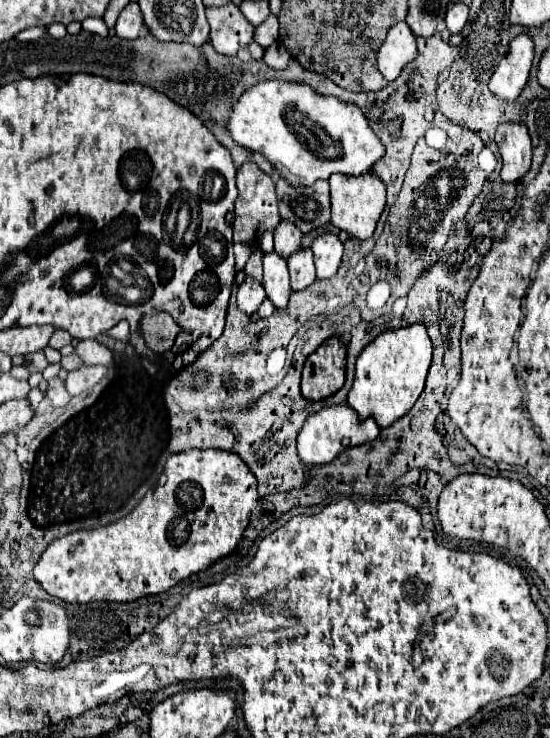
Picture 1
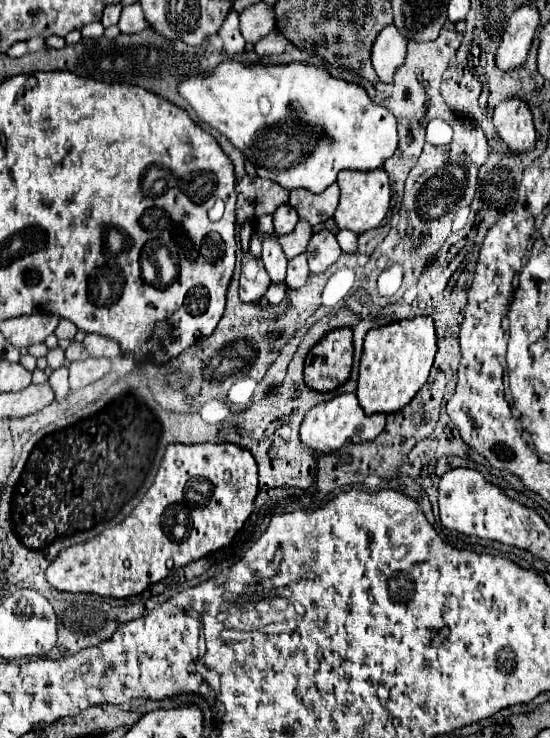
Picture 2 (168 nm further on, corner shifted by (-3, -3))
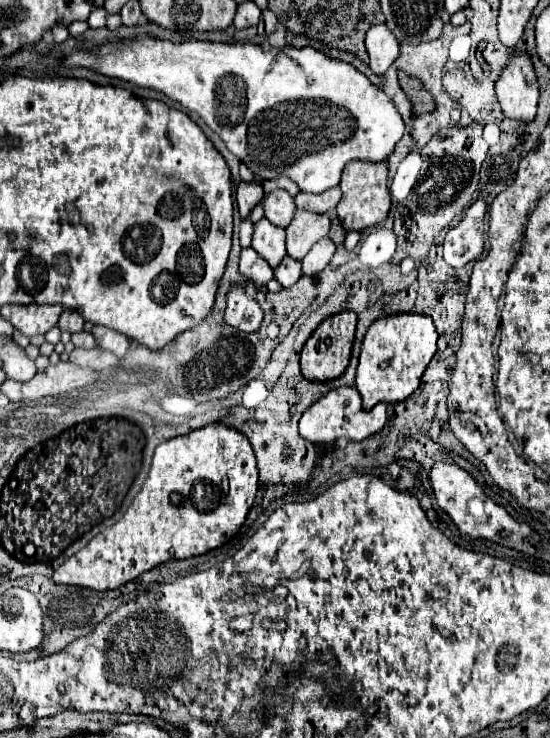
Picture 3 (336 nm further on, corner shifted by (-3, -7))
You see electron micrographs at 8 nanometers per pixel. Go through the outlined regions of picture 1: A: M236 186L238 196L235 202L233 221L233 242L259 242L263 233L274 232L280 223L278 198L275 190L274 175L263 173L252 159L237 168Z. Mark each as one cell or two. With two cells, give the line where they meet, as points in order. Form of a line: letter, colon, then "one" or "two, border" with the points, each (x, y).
A: one

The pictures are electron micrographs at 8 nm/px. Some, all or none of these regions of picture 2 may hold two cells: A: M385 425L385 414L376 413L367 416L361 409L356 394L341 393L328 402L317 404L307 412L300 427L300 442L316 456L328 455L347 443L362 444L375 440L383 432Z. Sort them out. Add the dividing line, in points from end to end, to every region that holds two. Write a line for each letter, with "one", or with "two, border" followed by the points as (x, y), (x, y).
A: one

